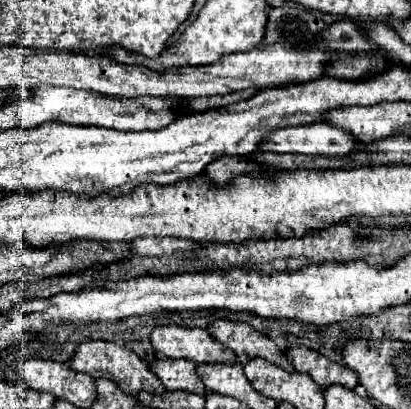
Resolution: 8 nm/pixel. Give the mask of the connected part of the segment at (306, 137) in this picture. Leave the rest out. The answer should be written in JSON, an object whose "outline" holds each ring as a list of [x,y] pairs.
{"outline":[[[327,122],[291,126],[273,132],[261,150],[277,154],[305,154],[305,156],[345,156],[355,150],[359,140],[343,128],[335,128]]]}

